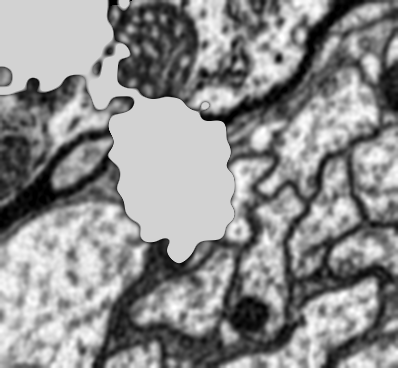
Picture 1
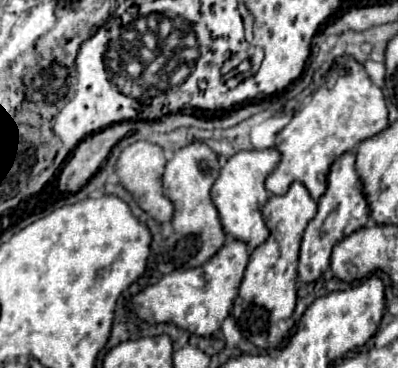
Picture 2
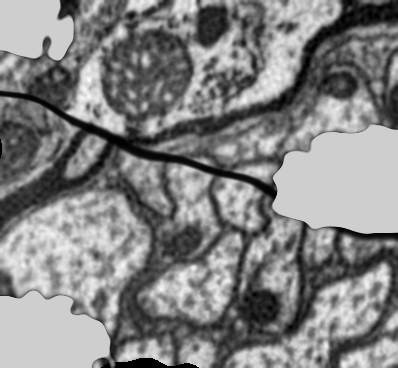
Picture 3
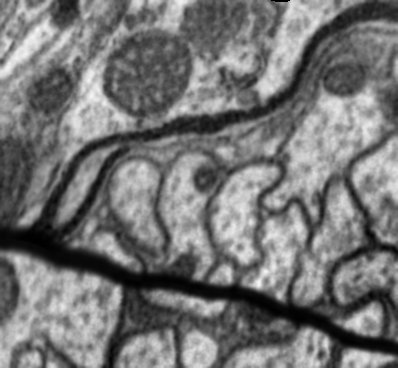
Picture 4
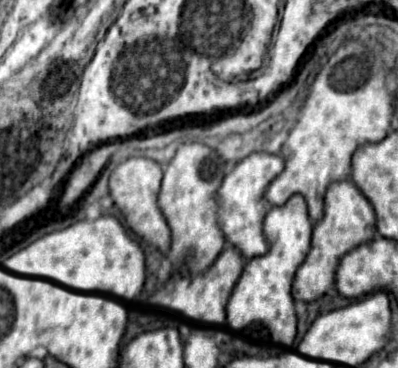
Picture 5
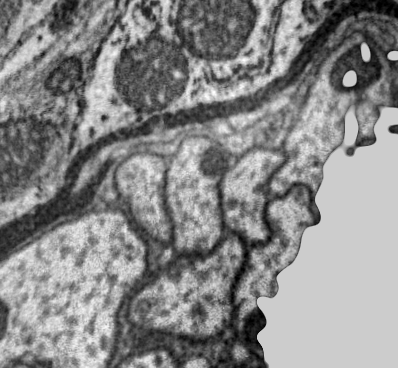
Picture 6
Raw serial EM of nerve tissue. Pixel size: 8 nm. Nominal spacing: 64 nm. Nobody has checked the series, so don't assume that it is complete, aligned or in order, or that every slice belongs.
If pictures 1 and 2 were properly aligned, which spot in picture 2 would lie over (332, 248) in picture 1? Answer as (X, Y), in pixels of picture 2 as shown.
(336, 248)

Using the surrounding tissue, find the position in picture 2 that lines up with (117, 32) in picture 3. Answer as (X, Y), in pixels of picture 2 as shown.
(122, 19)

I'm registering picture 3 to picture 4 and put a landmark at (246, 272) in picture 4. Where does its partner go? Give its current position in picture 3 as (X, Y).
(255, 237)

